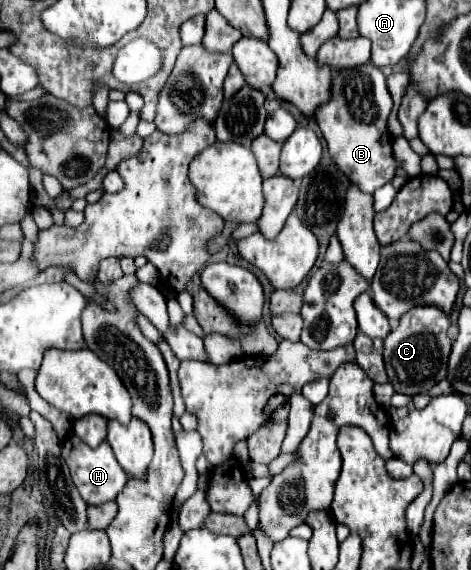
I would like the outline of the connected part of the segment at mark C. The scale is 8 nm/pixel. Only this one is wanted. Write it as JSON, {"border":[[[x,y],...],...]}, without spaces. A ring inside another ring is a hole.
{"border":[[[414,307],[400,317],[400,325],[384,339],[386,373],[398,393],[426,393],[446,377],[446,365],[452,347],[446,333],[448,327],[450,319],[438,307]]]}

